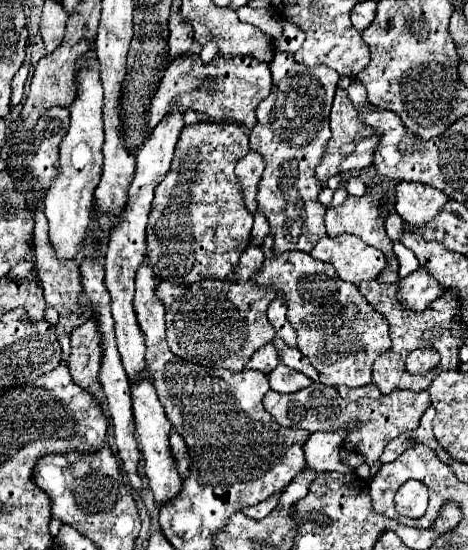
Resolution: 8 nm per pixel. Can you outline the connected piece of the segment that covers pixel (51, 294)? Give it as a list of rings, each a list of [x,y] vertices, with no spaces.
[[[35,207],[35,239],[33,239],[33,245],[35,245],[35,265],[37,265],[35,269],[37,269],[37,277],[39,277],[39,283],[41,283],[43,293],[45,293],[47,305],[59,311],[57,335],[61,335],[61,333],[69,333],[75,327],[79,327],[85,321],[89,321],[91,319],[91,311],[83,309],[79,305],[81,275],[79,275],[77,261],[75,259],[71,259],[71,261],[57,259],[57,251],[53,251],[53,245],[51,245],[47,235],[49,235],[47,233],[47,219],[45,219],[45,213],[43,213],[43,207]]]

